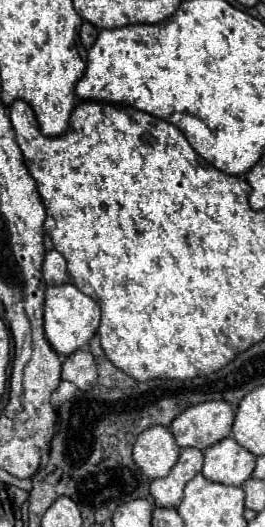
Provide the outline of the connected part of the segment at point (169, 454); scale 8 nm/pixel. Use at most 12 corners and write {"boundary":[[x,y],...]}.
{"boundary":[[167,426],[137,436],[133,458],[149,478],[165,478],[181,448]]}

